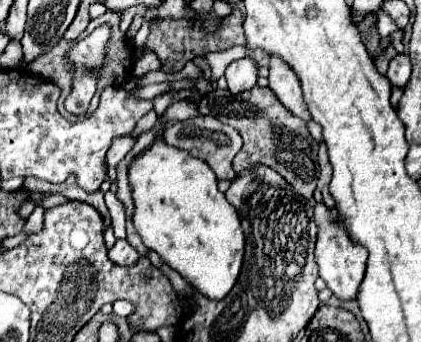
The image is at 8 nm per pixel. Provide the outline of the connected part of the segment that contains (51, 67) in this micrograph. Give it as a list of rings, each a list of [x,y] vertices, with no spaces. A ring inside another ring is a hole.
[[[60,40],[48,54],[42,54],[40,58],[32,60],[32,62],[28,64],[28,70],[30,70],[32,74],[40,74],[40,76],[52,80],[52,82],[60,88],[58,110],[60,110],[60,114],[62,114],[66,120],[76,122],[76,120],[86,118],[86,116],[74,116],[74,114],[66,112],[66,108],[64,108],[64,100],[66,100],[66,96],[68,96],[68,92],[70,92],[70,82],[72,82],[72,70],[70,70],[70,66],[68,66],[68,62],[64,60],[64,54],[70,50],[70,46],[72,46],[72,42]]]

